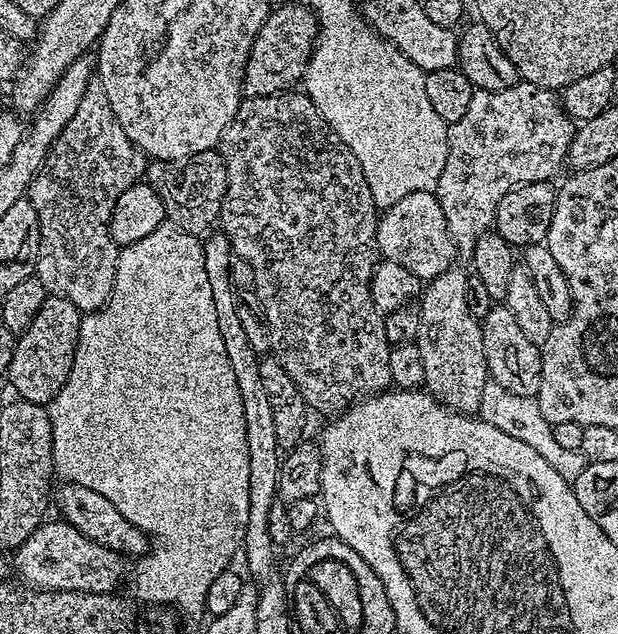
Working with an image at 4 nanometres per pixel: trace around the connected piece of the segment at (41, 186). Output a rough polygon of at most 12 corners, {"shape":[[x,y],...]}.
{"shape":[[99,82],[27,199],[37,271],[83,314],[113,297],[109,223],[147,157]]}

